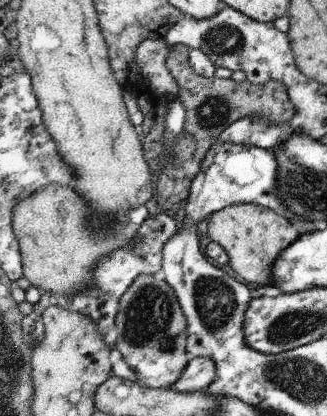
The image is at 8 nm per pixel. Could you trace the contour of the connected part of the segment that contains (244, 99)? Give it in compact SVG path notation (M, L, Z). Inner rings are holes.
M171 46L166 67L177 83L177 100L183 105L185 115L184 132L195 139L195 159L202 161L217 137L241 119L259 119L265 129L287 127L295 115L295 107L287 95L287 87L281 81L270 80L263 84L241 83L233 79L218 79L215 76L197 75L189 63L189 47Z

